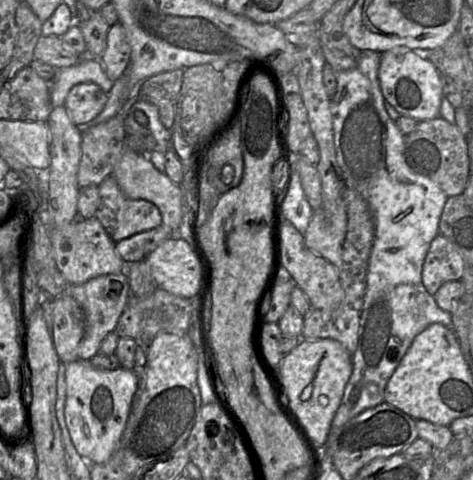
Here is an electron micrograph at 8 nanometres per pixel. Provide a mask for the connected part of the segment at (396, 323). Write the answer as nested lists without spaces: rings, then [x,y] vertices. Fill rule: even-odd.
[[[362,51],[356,68],[335,71],[337,88],[329,103],[337,162],[349,186],[367,202],[375,224],[367,287],[360,313],[358,345],[352,355],[353,370],[331,427],[343,427],[366,409],[385,402],[384,391],[387,382],[419,333],[433,323],[440,323],[453,329],[452,314],[437,305],[435,297],[427,292],[422,283],[424,260],[431,242],[440,234],[439,221],[448,196],[434,181],[416,173],[406,163],[404,156],[406,135],[401,132],[385,109],[386,101],[378,79],[380,59],[379,52]]]

